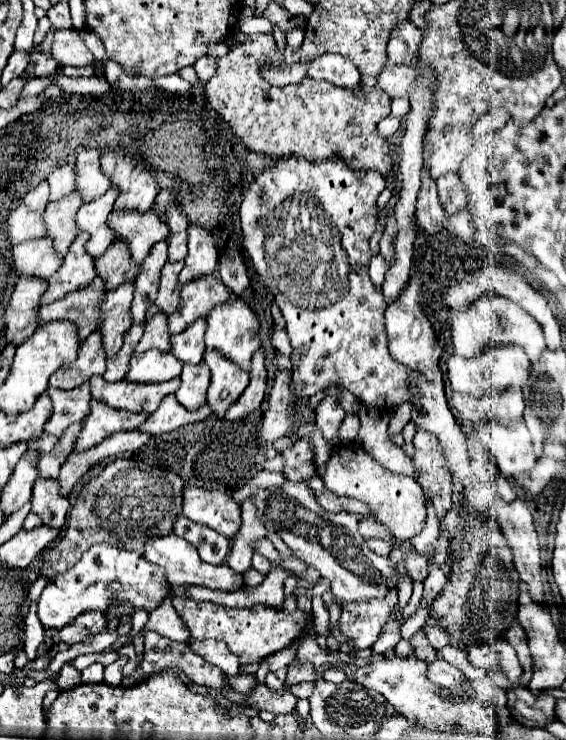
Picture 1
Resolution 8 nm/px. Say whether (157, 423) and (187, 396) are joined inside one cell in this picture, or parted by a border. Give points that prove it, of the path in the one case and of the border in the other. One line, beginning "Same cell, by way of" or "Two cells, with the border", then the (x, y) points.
Two cells, with the border (175, 395), (178, 402), (188, 410), (197, 410), (200, 406), (207, 403)

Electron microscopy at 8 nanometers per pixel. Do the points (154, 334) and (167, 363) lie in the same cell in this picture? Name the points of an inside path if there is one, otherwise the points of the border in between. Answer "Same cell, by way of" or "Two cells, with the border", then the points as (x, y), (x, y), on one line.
Two cells, with the border (135, 353), (141, 354), (142, 352), (147, 352), (151, 349), (158, 349), (162, 352), (171, 351)

